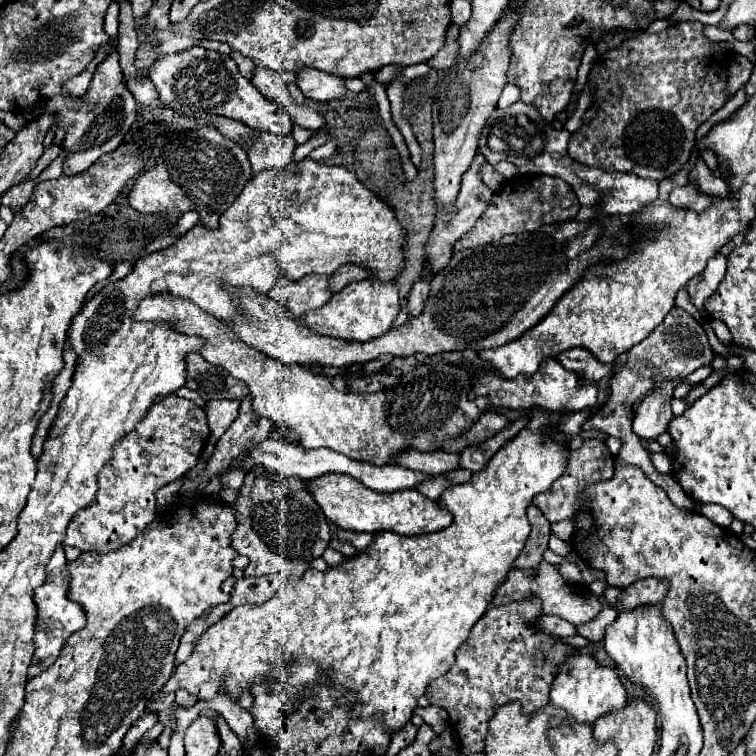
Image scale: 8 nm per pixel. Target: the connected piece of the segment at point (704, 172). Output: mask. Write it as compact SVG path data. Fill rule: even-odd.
M699 163L699 165L693 169L691 175L693 175L693 179L699 181L699 185L701 185L701 189L703 189L705 193L711 193L711 195L723 195L723 197L729 195L727 183L725 183L723 179L715 177L715 175L707 169L705 163Z

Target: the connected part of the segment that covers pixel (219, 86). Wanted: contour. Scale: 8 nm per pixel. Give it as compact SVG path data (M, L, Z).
M195 47L189 49L187 53L159 59L155 65L151 65L149 77L155 89L159 91L159 99L179 115L187 117L193 117L195 113L205 113L205 117L223 115L245 123L249 129L269 131L275 133L277 137L285 137L293 129L289 113L281 109L277 103L265 99L251 85L251 81L237 71L237 65L229 55Z

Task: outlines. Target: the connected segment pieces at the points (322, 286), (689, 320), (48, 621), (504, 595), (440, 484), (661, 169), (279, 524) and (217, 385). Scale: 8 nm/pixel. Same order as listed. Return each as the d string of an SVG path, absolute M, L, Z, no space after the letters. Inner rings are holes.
M305 275L295 283L275 281L275 287L267 293L267 297L283 305L289 315L303 319L307 311L313 311L331 299L327 285L327 275Z
M673 307L667 317L663 319L661 325L657 325L651 335L647 335L641 343L637 343L631 351L629 351L629 357L627 357L627 365L617 371L611 379L611 397L609 401L601 407L599 413L595 413L595 417L591 417L583 429L595 429L595 431L601 431L605 435L611 435L611 437L619 437L623 441L623 447L621 447L621 453L617 455L617 459L621 459L623 463L633 463L637 467L641 467L645 471L645 475L657 483L659 487L663 487L667 491L667 495L675 501L675 505L679 505L681 509L695 509L693 507L693 501L685 495L685 491L681 489L681 485L677 483L677 479L673 475L663 475L659 473L651 459L649 459L649 453L641 447L639 443L639 437L633 433L631 429L631 407L635 405L635 401L639 397L643 397L645 393L649 393L655 385L659 385L661 381L665 379L683 379L687 377L689 373L693 373L695 369L703 367L703 365L709 365L711 363L711 345L707 341L707 335L705 335L705 329L701 327L701 323L697 319L693 319L687 311L679 309L679 307Z
M59 545L55 549L55 553L51 555L51 561L47 563L47 581L33 593L33 601L37 607L37 623L35 623L37 631L35 631L35 641L33 641L35 655L33 655L33 661L29 667L31 679L35 675L39 675L41 671L45 671L49 665L53 665L55 659L59 657L59 651L61 651L63 643L67 641L67 637L85 625L85 613L83 613L81 605L67 599L67 585L69 585L67 559L63 555L63 545Z
M545 559L537 565L535 573L533 569L511 569L507 581L499 587L493 605L507 605L511 601L521 601L521 599L529 599L529 597L539 597L541 599L541 611L545 615L557 615L563 617L565 621L573 623L573 625L583 625L589 623L591 619L597 617L597 613L603 609L603 601L599 597L595 597L587 587L579 585L579 583L569 583L565 581L559 571L555 569L555 565L547 563Z
M435 475L435 477L429 477L427 481L421 481L419 485L415 485L415 489L417 489L419 493L423 493L425 497L437 501L437 499L441 497L441 493L443 493L447 487L451 487L451 485L453 485L453 483L449 481L447 475Z
M697 21L679 23L661 33L641 33L639 37L625 39L621 47L601 55L589 71L589 83L595 87L593 103L597 105L597 115L581 131L571 133L569 157L587 167L633 173L641 179L659 181L675 175L685 167L695 147L695 131L699 125L729 99L725 89L731 59L733 53L709 41L703 33L703 23Z
M247 473L239 489L239 497L231 503L235 509L237 529L231 535L231 547L249 557L245 575L287 573L301 575L309 569L309 561L321 557L331 539L331 527L323 511L307 491L301 479L267 481L263 473Z
M187 353L187 381L185 387L197 391L205 401L213 399L245 399L249 395L243 381L231 377L223 367L209 365L199 353Z

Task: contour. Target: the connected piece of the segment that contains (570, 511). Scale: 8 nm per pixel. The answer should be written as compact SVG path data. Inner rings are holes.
M587 439L581 449L569 453L569 463L567 463L565 473L559 479L555 479L547 491L539 493L533 499L533 503L543 511L543 515L547 517L549 523L557 523L561 519L573 519L581 505L577 493L581 493L587 485L593 485L593 483L599 483L599 481L605 481L611 477L613 477L613 455L607 451L603 441Z

